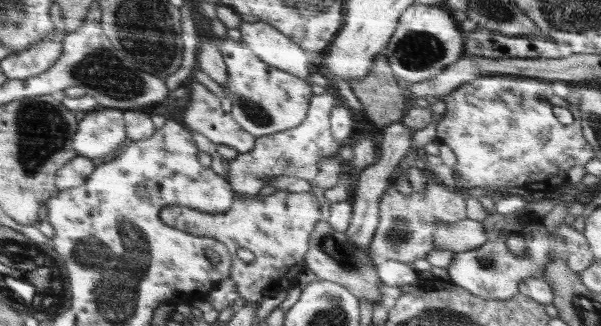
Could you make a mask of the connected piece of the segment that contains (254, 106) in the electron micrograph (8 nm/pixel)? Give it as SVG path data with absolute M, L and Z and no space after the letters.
M227 38L218 40L218 49L227 66L225 97L229 97L232 110L229 115L242 130L256 138L297 127L305 118L313 94L309 78L291 75L259 59L244 42Z

